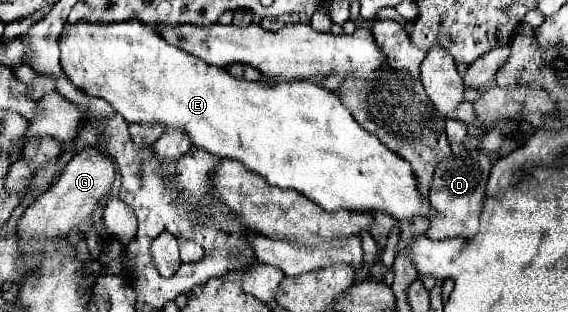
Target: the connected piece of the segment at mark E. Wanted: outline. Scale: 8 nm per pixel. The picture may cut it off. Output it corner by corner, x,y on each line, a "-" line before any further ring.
124,21
124,23
112,23
112,25
92,25
92,23
76,23
72,25
72,29
68,29
68,25
64,25
64,33
60,37
60,51
62,51
62,57
60,57
60,63
62,63
62,69
66,73
66,77
78,87
82,89
84,93
88,95
94,95
94,97
102,97
106,99
116,113
120,113
128,123
158,123
166,129
182,129
192,145
196,147
204,147
208,153
212,155
218,155
218,157
228,157
228,159
236,159
240,163
244,163
250,171
262,175
270,185
274,187
280,187
280,189
296,189
298,193
302,193
304,197
312,199
314,203
318,203
322,209
326,211
380,211
380,213
388,213
392,215
394,219
400,219
400,221
412,221
416,217
428,217
428,219
434,219
436,217
436,209
430,205
428,199
422,199
420,197
420,191
418,191
418,181
416,181
416,175
410,167
408,161
404,161
402,157
398,157
394,151
390,151
388,147
382,145
382,141
364,131
356,119
352,117
352,113
342,105
340,97
334,95
332,91
312,83
312,81
278,81
278,83
262,83
262,81
248,81
248,79
236,79
232,77
224,67
216,67
216,65
206,65
204,61
184,53
182,49
176,49
174,45
168,45
156,31
154,27
150,25
142,25
138,21

